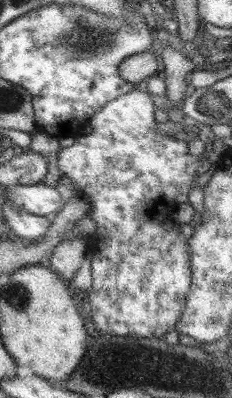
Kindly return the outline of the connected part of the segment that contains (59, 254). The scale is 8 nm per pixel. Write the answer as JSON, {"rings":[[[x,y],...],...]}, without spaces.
{"rings":[[[77,237],[61,241],[49,254],[50,269],[69,283],[81,266],[87,249],[87,244]]]}

